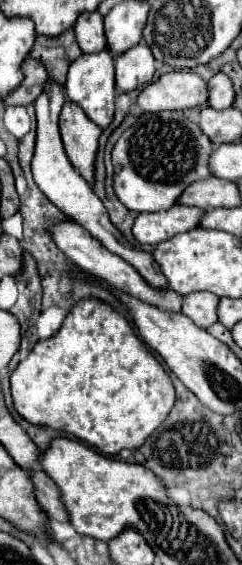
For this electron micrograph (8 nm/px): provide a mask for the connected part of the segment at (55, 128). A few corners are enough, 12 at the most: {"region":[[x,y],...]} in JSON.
{"region":[[47,78],[35,100],[35,184],[65,216],[127,260],[151,286],[167,278],[133,248],[67,160],[65,88]]}

